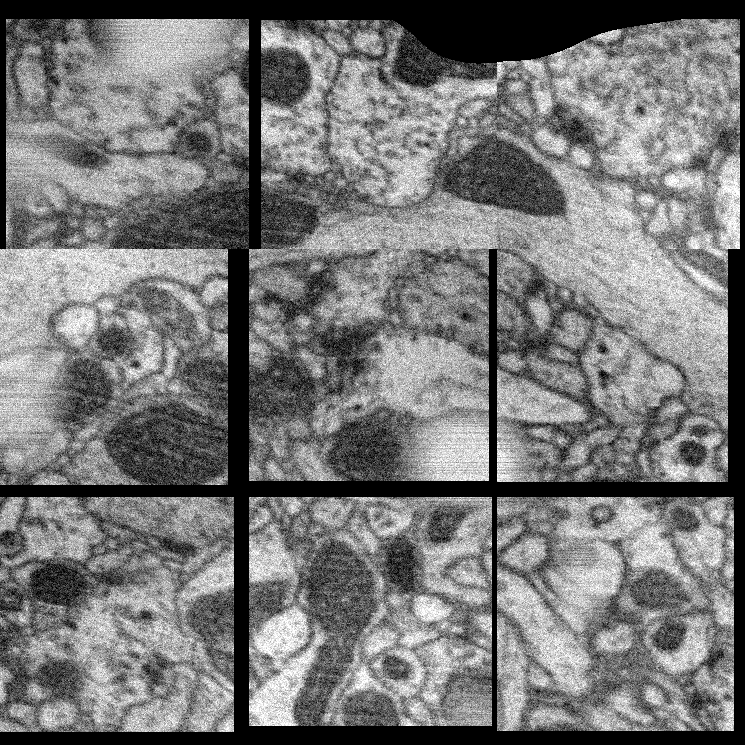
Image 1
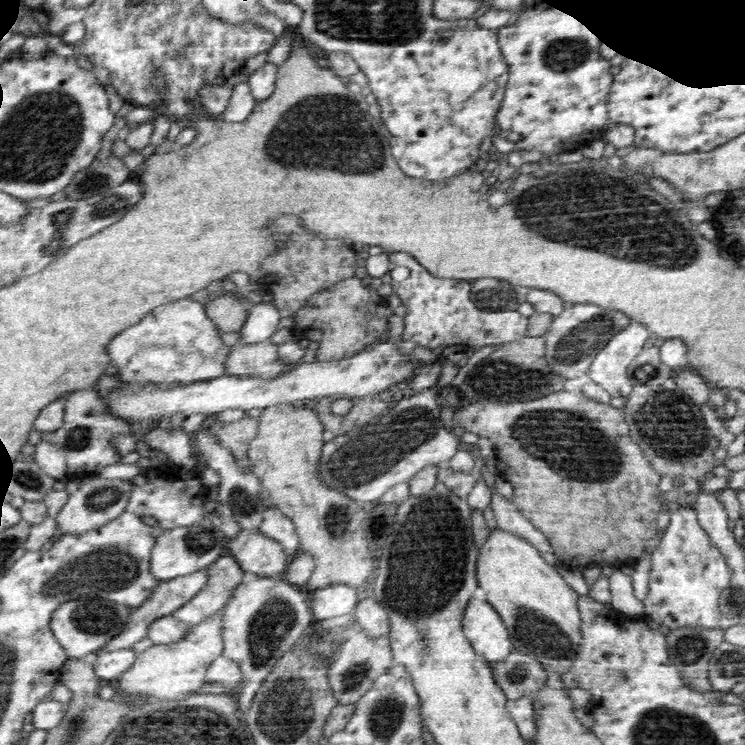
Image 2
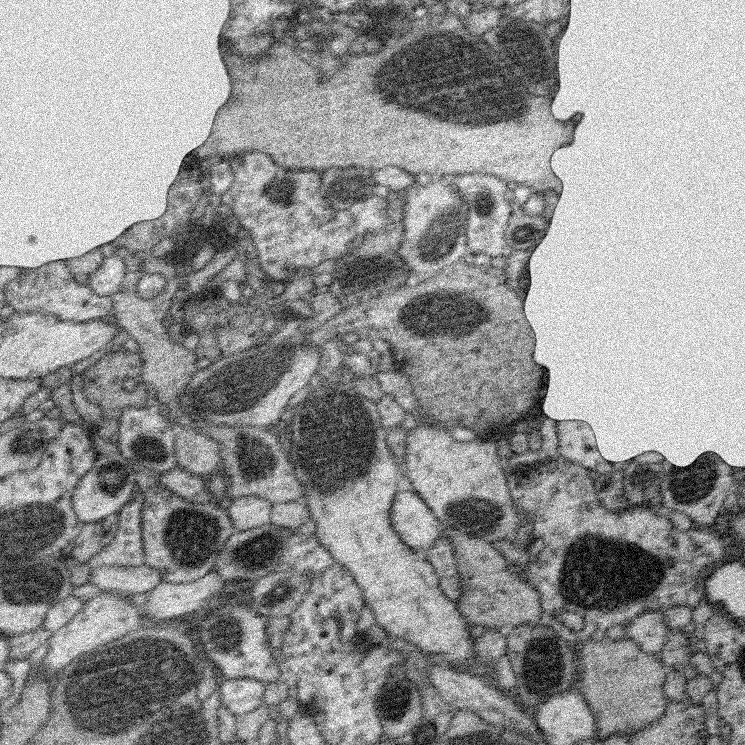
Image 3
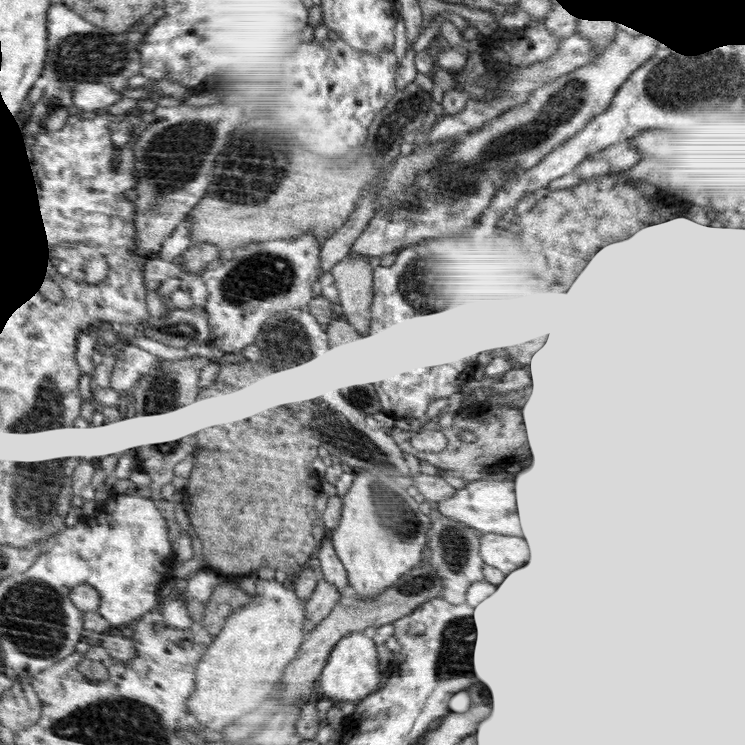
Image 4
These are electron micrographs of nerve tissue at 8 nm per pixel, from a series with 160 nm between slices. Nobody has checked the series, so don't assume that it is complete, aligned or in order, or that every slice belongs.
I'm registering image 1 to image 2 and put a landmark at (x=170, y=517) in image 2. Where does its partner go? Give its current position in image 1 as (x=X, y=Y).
(x=604, y=531)

